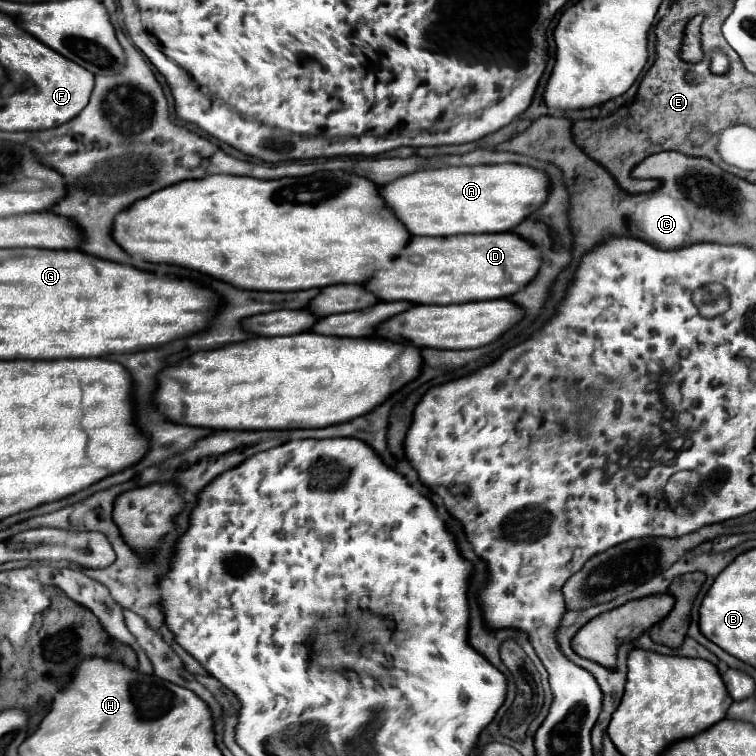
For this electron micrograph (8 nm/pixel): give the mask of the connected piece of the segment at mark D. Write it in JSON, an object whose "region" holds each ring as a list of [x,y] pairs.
{"region":[[[515,232],[507,234],[459,234],[459,236],[447,236],[447,238],[413,238],[403,254],[391,262],[391,266],[385,266],[367,282],[369,286],[375,286],[379,294],[383,294],[383,300],[409,300],[419,304],[463,304],[473,300],[495,300],[495,298],[509,298],[515,292],[519,292],[523,286],[527,286],[537,274],[543,258],[535,244],[523,240]]]}

